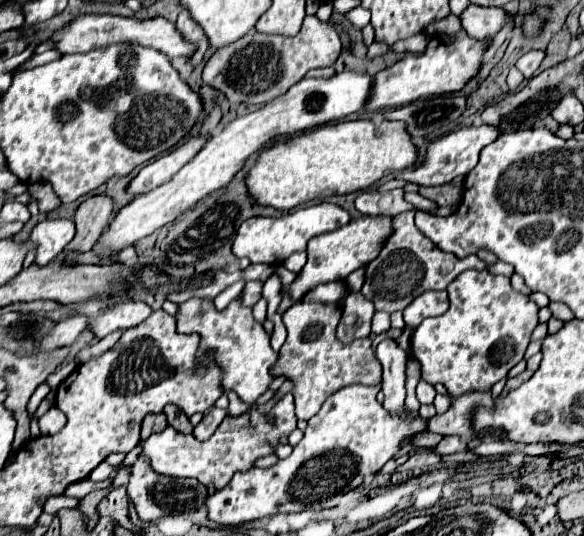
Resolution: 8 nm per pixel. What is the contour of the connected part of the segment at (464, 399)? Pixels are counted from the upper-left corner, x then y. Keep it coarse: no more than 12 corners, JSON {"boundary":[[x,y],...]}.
{"boundary":[[469,391],[429,419],[439,435],[475,439],[473,407],[493,407],[491,391]]}

